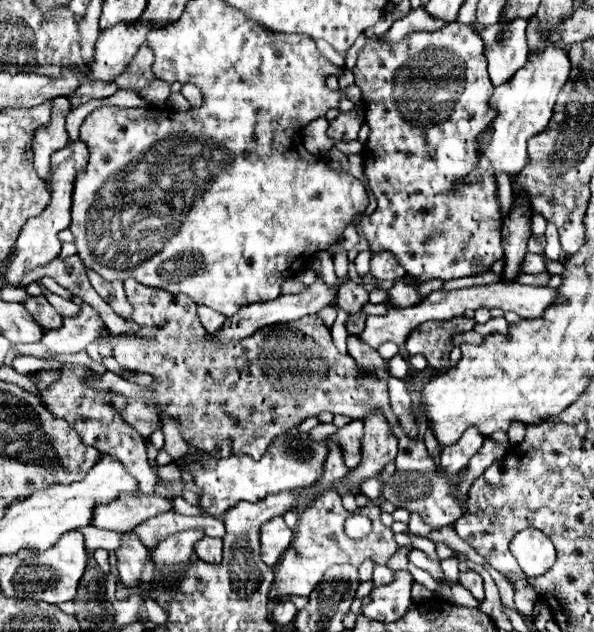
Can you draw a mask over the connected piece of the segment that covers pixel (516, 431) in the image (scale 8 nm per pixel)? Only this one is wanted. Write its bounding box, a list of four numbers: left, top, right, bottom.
[508,421,526,445]

